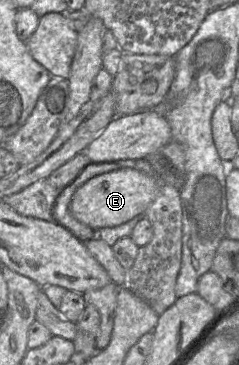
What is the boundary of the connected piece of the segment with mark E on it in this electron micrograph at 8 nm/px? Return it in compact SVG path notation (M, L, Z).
M123 168L104 173L89 179L76 190L70 202L72 215L93 230L116 227L138 215L155 200L160 190L160 182L155 176L141 171Z

